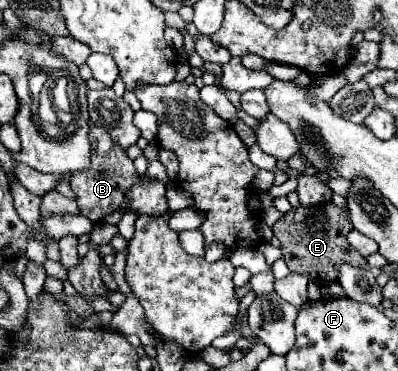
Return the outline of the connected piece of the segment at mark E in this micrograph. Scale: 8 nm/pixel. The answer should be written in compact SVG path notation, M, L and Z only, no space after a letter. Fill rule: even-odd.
M331 201L319 207L297 207L285 213L275 225L273 233L281 241L281 253L287 267L293 273L307 273L311 281L319 287L327 287L337 281L337 267L341 263L351 263L355 267L367 267L365 257L357 253L349 241L347 233L351 231L351 219L347 209L339 209Z

